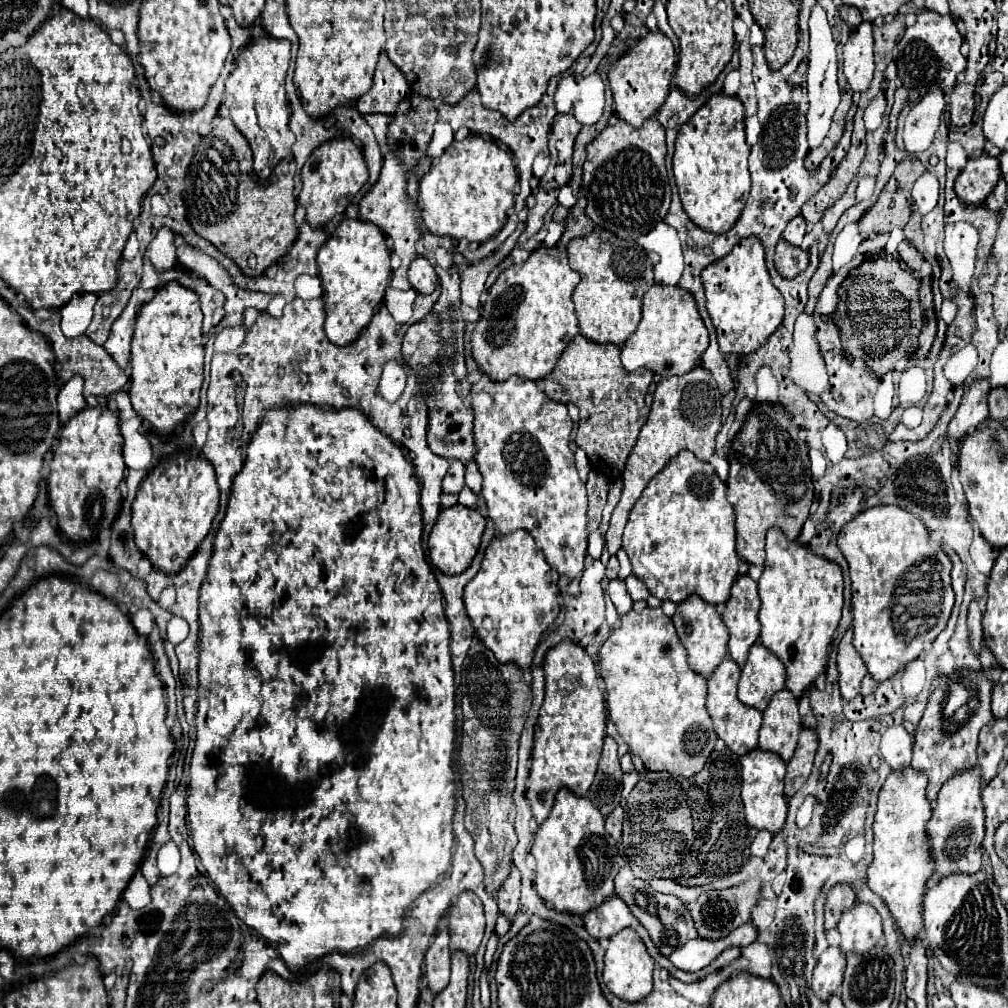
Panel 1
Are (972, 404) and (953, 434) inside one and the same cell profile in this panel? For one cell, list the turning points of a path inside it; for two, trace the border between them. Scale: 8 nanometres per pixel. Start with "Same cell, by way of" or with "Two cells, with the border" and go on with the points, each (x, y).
Same cell, by way of (965, 417), (956, 433)

